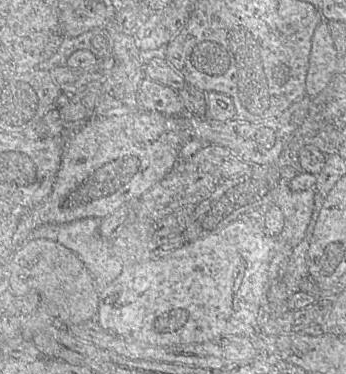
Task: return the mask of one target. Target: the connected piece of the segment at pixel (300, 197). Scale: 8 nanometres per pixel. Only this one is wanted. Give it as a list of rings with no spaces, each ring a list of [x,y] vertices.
[[[289,186],[277,197],[277,204],[284,215],[281,237],[292,247],[297,246],[306,236],[314,209],[314,189],[291,191]]]

